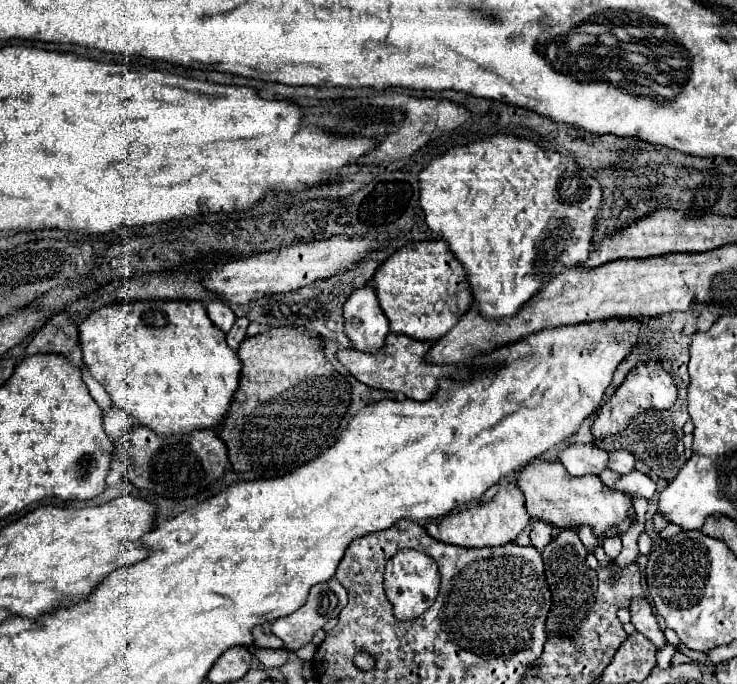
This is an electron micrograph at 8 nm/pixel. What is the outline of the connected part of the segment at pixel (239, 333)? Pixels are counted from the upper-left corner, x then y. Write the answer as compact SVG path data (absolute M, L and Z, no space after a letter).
M236 318L234 326L232 326L230 332L226 334L226 342L228 342L228 346L230 346L232 350L238 350L240 342L246 338L246 328L248 328L248 324L250 324L248 318Z

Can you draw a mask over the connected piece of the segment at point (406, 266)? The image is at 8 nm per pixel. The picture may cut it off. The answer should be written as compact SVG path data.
M444 240L410 242L396 250L374 274L380 306L390 320L390 332L406 334L422 342L436 342L442 338L472 304L466 270L452 256Z

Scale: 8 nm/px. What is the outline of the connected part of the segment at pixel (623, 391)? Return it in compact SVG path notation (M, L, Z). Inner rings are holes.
M660 360L640 362L636 368L630 370L626 380L614 390L614 394L598 410L598 414L594 416L594 422L590 426L590 432L594 438L606 438L612 434L620 434L630 426L630 422L636 416L640 416L648 410L668 410L674 406L676 398L678 398L678 388L676 388L674 376L664 370L662 362Z

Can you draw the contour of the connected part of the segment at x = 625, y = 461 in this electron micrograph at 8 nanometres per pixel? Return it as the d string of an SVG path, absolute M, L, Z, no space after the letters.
M614 450L610 452L610 460L606 466L618 474L628 474L634 470L634 460L634 454L630 454L628 450Z

